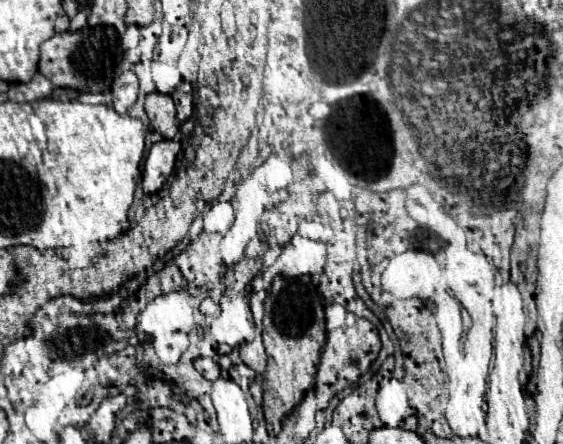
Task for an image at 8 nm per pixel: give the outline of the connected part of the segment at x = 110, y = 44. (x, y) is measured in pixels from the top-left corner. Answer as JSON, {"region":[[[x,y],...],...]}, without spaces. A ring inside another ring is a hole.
{"region":[[[84,27],[76,33],[58,33],[40,47],[38,69],[56,87],[72,87],[80,91],[108,91],[120,57],[120,37],[104,27]]]}

